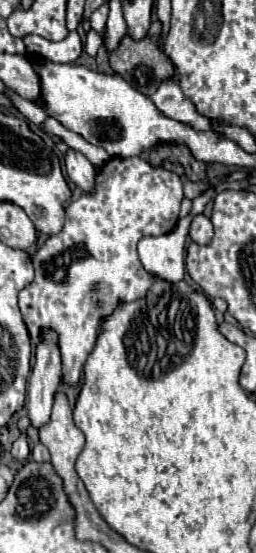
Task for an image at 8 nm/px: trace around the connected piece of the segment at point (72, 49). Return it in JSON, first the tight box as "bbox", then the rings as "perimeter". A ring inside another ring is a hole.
{"bbox":[23,32,83,62],"perimeter":[[[69,32],[69,36],[61,42],[49,42],[35,34],[23,36],[23,42],[29,54],[39,54],[51,62],[75,62],[83,54],[81,36],[77,32]]]}

